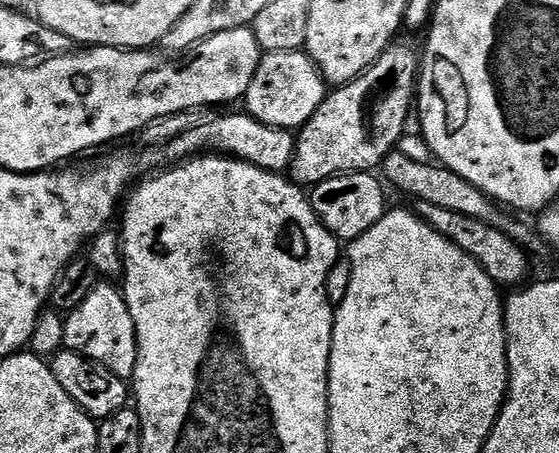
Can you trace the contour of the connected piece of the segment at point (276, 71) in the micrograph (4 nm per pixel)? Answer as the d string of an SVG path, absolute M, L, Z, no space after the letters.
M304 49L287 52L265 52L261 63L245 92L244 109L255 120L277 130L296 131L309 121L312 114L323 104L327 83L321 71L310 60Z

